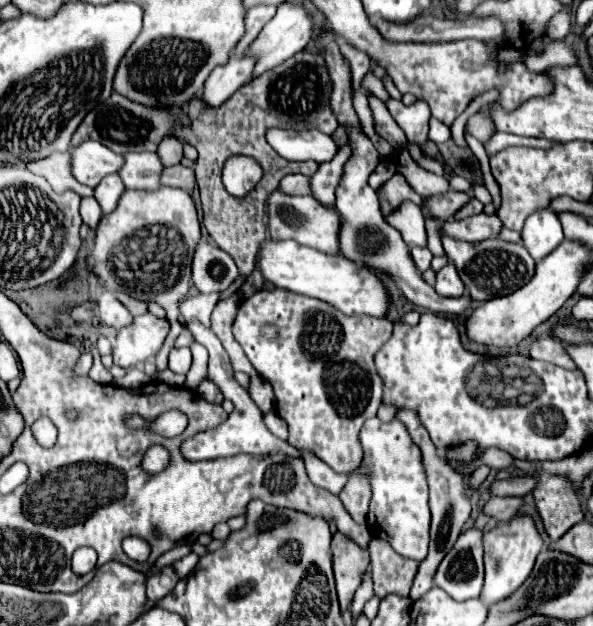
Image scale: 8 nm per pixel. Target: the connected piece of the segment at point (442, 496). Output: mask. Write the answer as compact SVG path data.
M400 410L400 412L396 414L396 418L408 428L410 438L416 442L416 446L418 446L420 452L422 452L422 464L424 464L426 480L428 480L428 488L430 488L430 510L432 510L432 528L430 528L430 538L432 538L432 540L430 540L430 552L428 552L428 558L420 562L420 568L418 568L418 574L416 574L416 580L414 580L414 586L412 586L412 590L410 590L410 598L412 598L412 600L418 600L422 594L426 594L426 592L434 586L432 576L434 576L438 564L442 562L442 558L446 556L446 552L452 550L456 538L460 536L460 530L462 530L464 522L470 518L470 496L468 496L468 492L466 492L464 476L458 474L458 472L452 468L452 464L436 452L436 448L434 448L430 436L428 436L426 428L420 424L416 412L412 412L412 410Z

